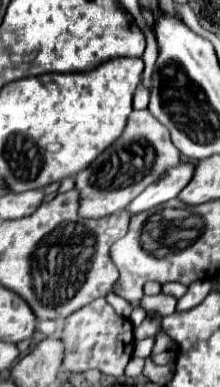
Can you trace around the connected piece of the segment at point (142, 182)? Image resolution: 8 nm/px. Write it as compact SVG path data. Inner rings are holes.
M133 110L119 142L113 142L89 168L75 176L75 188L81 194L79 214L83 218L105 218L121 212L137 194L179 162L179 150L173 146L169 130L149 110Z

